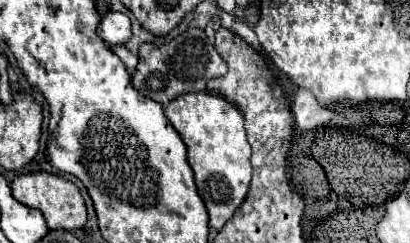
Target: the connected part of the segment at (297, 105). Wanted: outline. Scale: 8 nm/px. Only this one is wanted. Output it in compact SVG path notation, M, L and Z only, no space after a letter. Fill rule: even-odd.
M300 88L296 92L292 108L294 108L294 118L296 118L298 126L304 130L312 130L320 124L326 124L332 118L332 112L328 108L320 106L318 100L314 98L314 94L306 88Z

